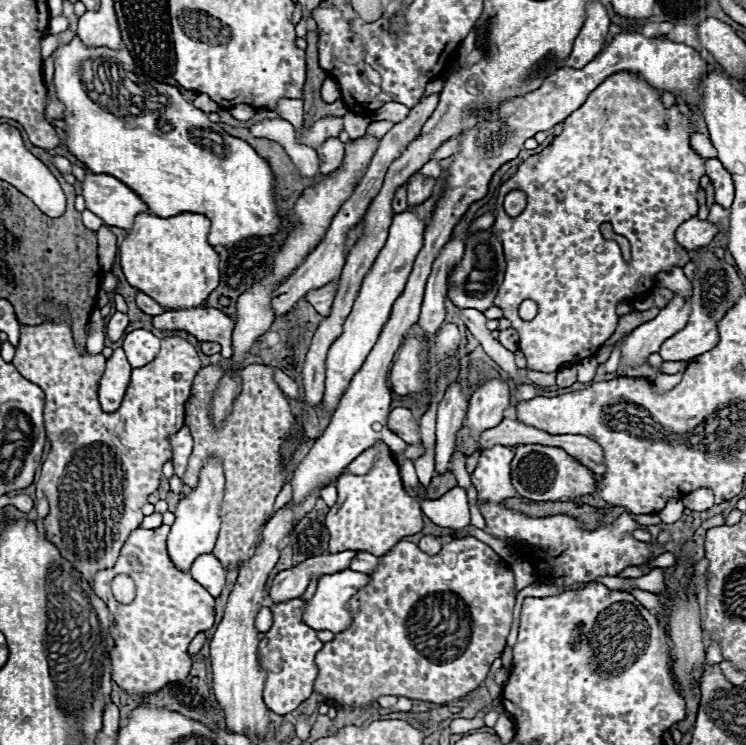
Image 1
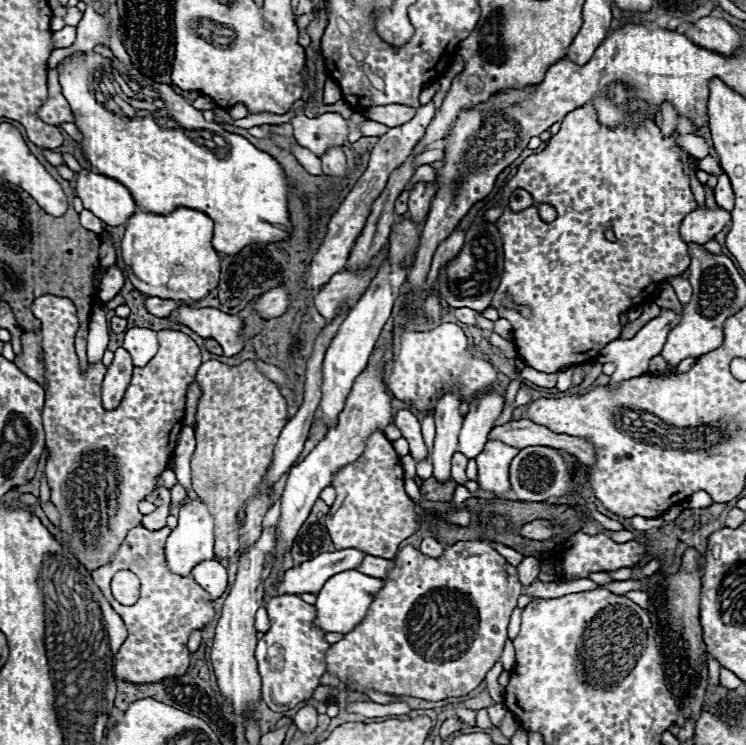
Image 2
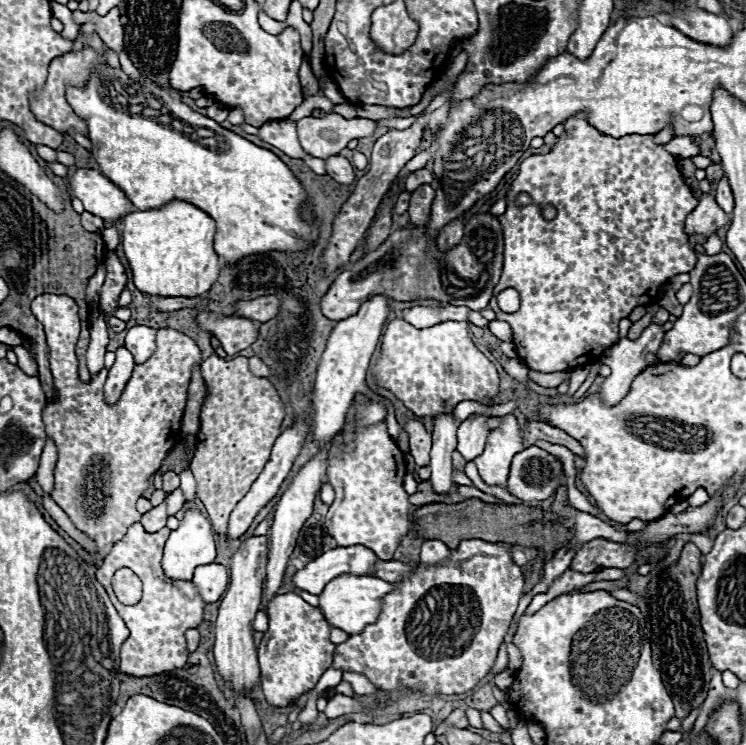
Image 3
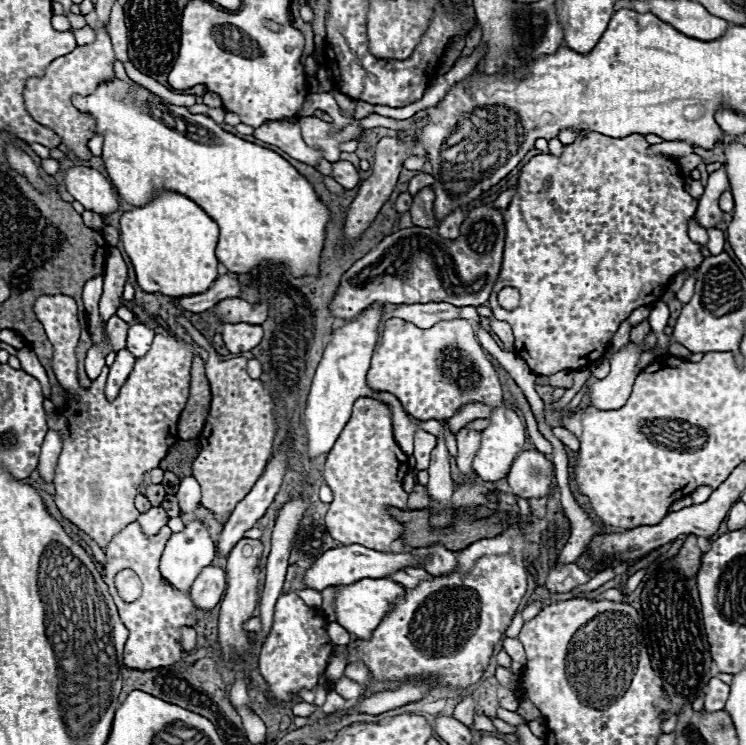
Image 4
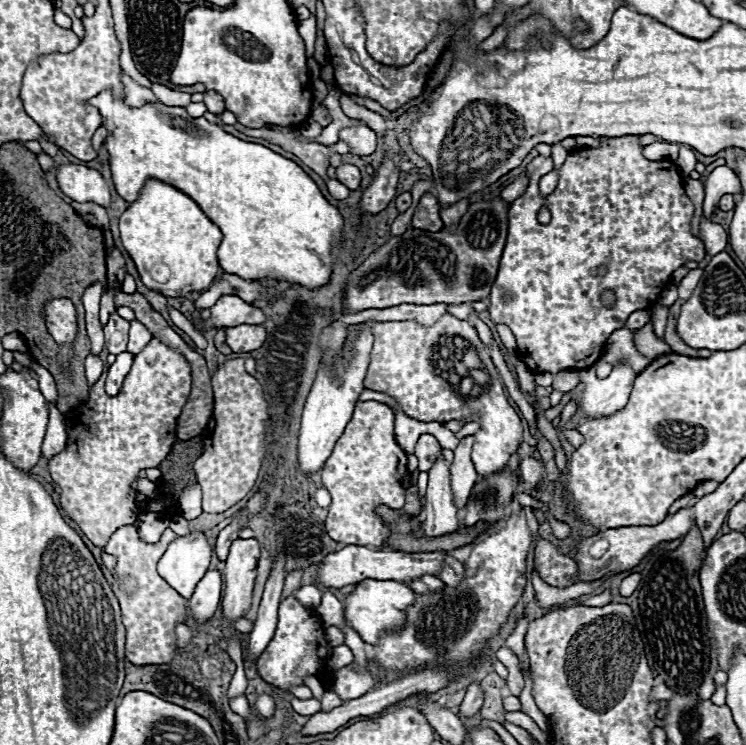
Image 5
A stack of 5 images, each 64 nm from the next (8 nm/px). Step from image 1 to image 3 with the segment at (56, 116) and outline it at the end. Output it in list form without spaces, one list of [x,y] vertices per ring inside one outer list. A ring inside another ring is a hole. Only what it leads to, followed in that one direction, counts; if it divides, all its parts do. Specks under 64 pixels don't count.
[[[82,48],[82,50],[76,50],[76,52],[68,52],[62,58],[54,58],[50,68],[48,68],[48,78],[46,78],[44,86],[38,88],[32,96],[30,108],[32,108],[32,114],[36,116],[36,120],[56,128],[60,134],[70,134],[70,130],[76,130],[78,134],[88,136],[86,120],[80,120],[80,116],[76,116],[74,110],[66,102],[66,88],[68,86],[84,88],[84,84],[88,84],[88,80],[90,80],[92,70],[98,68],[98,66],[104,66],[104,64],[108,64],[106,58],[94,48]]]

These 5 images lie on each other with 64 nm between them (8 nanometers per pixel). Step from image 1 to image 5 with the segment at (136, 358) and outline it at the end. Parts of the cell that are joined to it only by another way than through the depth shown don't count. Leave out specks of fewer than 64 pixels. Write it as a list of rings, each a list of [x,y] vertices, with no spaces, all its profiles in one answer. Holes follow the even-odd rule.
[[[138,320],[130,322],[130,340],[128,340],[128,352],[138,354],[148,342],[152,340],[152,334],[146,330],[144,324],[140,324]]]

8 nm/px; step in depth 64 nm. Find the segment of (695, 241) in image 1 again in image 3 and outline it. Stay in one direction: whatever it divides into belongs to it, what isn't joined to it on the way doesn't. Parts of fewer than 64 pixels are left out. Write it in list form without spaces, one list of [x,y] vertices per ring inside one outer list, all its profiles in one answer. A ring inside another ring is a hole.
[[[714,180],[710,184],[712,192],[704,192],[702,198],[700,198],[700,204],[696,206],[696,210],[686,218],[686,234],[694,234],[694,232],[700,232],[700,234],[706,234],[710,236],[712,232],[716,232],[720,226],[724,226],[728,222],[728,216],[724,210],[718,208],[716,204],[716,184],[720,180]]]

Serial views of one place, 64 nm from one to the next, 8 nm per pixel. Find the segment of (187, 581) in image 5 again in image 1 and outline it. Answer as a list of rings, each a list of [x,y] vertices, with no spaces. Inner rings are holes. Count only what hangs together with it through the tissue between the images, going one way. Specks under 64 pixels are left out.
[[[210,458],[202,468],[198,488],[190,490],[188,494],[184,494],[184,498],[180,498],[176,512],[174,512],[176,522],[172,524],[172,530],[166,541],[168,556],[170,556],[172,564],[176,564],[176,568],[180,568],[182,572],[188,572],[188,568],[192,566],[192,560],[196,560],[196,556],[202,556],[204,552],[212,552],[216,536],[218,536],[218,528],[220,528],[218,508],[220,508],[222,492],[224,492],[222,466],[216,458]]]

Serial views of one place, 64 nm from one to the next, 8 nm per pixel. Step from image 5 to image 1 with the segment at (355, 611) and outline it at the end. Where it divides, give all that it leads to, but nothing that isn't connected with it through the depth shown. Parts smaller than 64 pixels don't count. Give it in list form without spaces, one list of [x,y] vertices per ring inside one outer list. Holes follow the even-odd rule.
[[[344,570],[344,572],[322,576],[318,580],[314,598],[306,602],[304,622],[314,630],[330,630],[334,634],[344,632],[344,628],[348,628],[348,624],[352,624],[352,610],[348,608],[348,600],[352,596],[356,596],[356,592],[360,588],[364,588],[364,584],[368,584],[368,576],[362,572],[354,572],[354,570]]]

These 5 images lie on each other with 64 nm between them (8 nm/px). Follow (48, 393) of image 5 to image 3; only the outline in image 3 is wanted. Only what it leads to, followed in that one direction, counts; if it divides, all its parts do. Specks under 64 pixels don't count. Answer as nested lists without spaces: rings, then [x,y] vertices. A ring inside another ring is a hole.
[[[16,346],[14,352],[16,352],[16,356],[18,356],[18,366],[20,366],[28,376],[40,376],[40,374],[38,374],[38,364],[36,364],[36,360],[30,356],[30,352],[28,352],[24,346]]]

